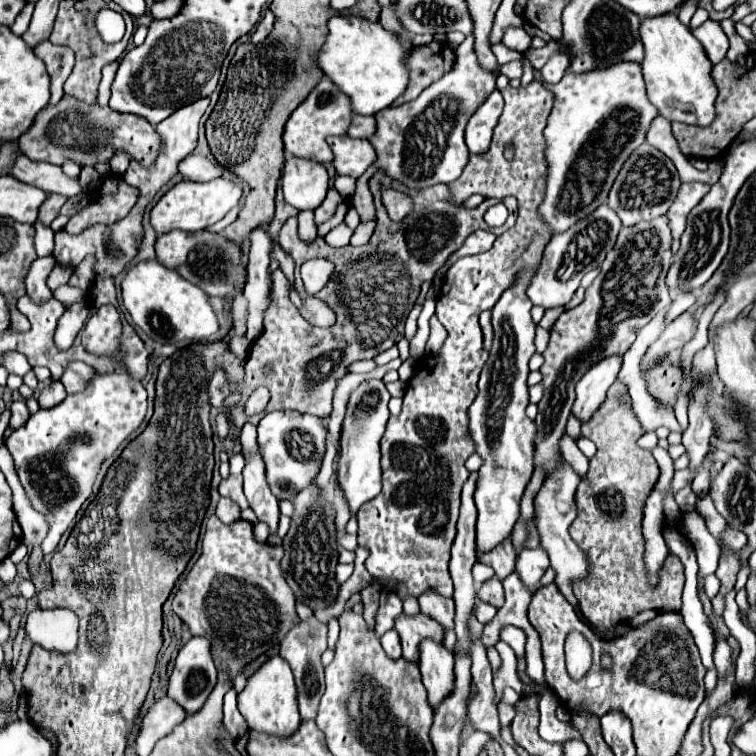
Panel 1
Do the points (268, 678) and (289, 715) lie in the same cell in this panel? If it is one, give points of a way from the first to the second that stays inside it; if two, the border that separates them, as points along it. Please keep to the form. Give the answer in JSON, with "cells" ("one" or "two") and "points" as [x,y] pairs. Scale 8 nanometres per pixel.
{"cells":"one","points":[[287,704]]}

